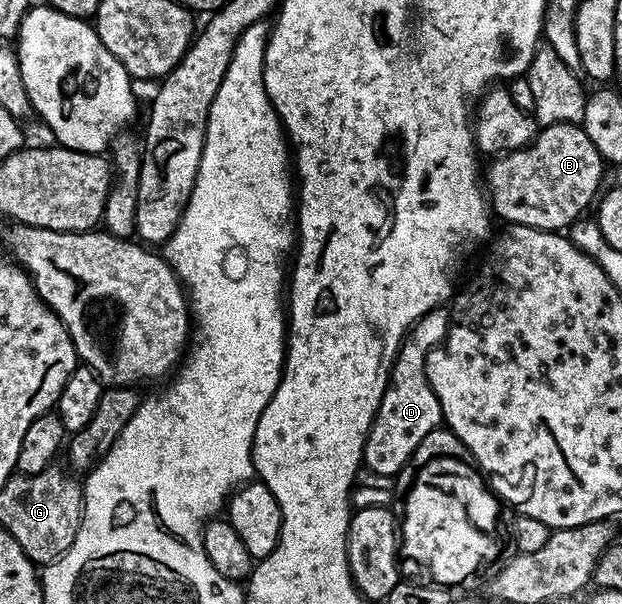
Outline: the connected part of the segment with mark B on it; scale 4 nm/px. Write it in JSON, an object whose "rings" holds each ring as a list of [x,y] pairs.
{"rings":[[[577,124],[543,127],[533,144],[491,160],[490,169],[484,172],[484,184],[492,197],[492,212],[510,226],[523,224],[542,232],[569,229],[585,213],[582,211],[595,203],[603,187],[604,159]]]}

